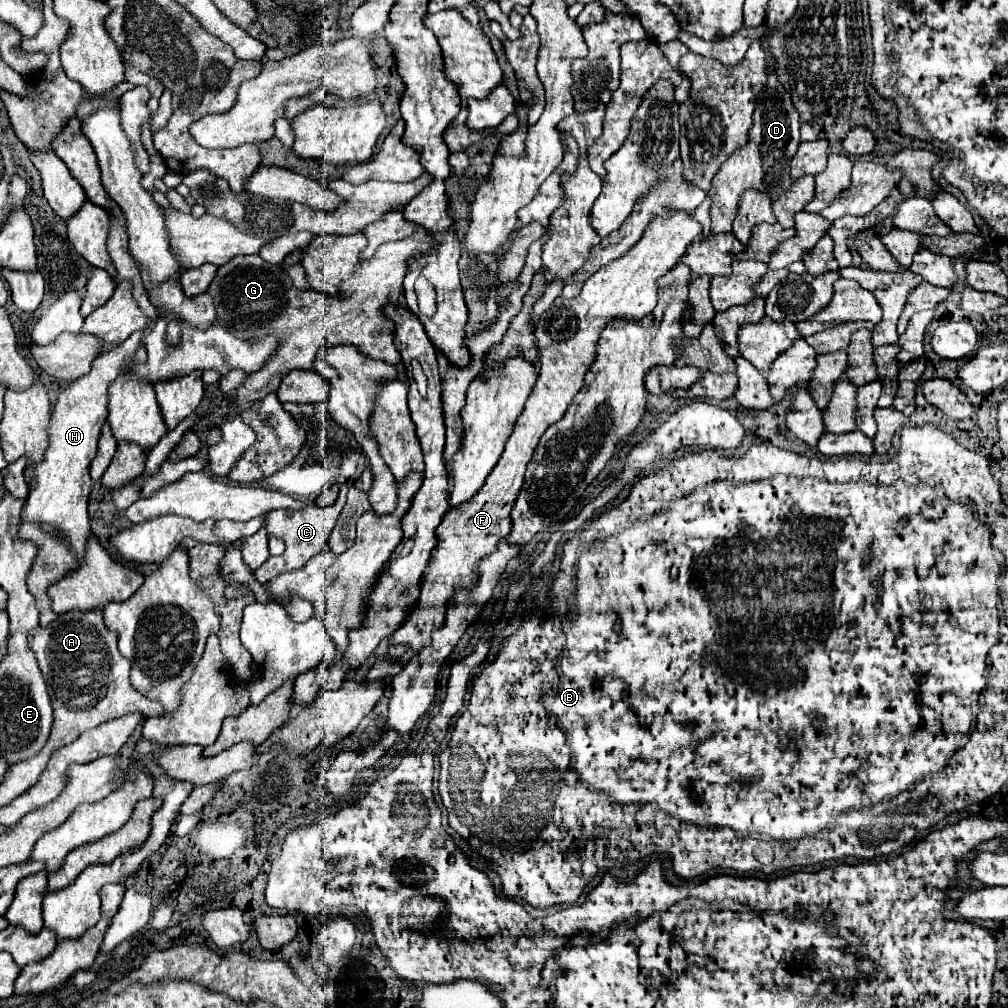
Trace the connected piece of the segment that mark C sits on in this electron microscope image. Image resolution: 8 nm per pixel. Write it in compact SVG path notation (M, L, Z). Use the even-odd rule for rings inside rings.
M341 484L339 488L339 496L335 500L333 506L329 508L319 508L317 504L311 504L303 510L297 510L297 512L289 512L289 510L273 510L269 512L269 516L265 516L265 524L267 524L267 534L269 536L279 536L283 542L285 542L285 552L281 556L271 556L265 564L261 564L253 576L265 584L269 580L273 580L275 576L283 574L283 572L289 572L289 570L299 570L307 564L307 560L321 552L335 528L335 522L337 522L337 516L341 512L341 508L345 506L345 498L347 498L347 484Z

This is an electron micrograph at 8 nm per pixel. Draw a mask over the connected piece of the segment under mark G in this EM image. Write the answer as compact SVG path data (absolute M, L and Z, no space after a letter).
M421 226L405 240L381 244L373 258L365 260L349 280L339 284L343 294L339 298L315 290L297 290L281 266L267 264L259 256L237 256L225 266L219 266L215 280L207 290L215 300L217 320L227 328L231 326L231 332L241 340L251 340L259 334L271 332L281 338L281 344L271 356L269 364L247 376L239 390L239 404L247 408L255 400L275 392L281 378L291 370L313 372L317 352L323 346L353 344L355 348L361 348L365 356L373 356L403 368L401 356L393 344L397 326L393 320L385 320L383 308L389 304L403 304L403 278L409 272L409 260L429 254L433 248L437 248L437 244L439 242Z

